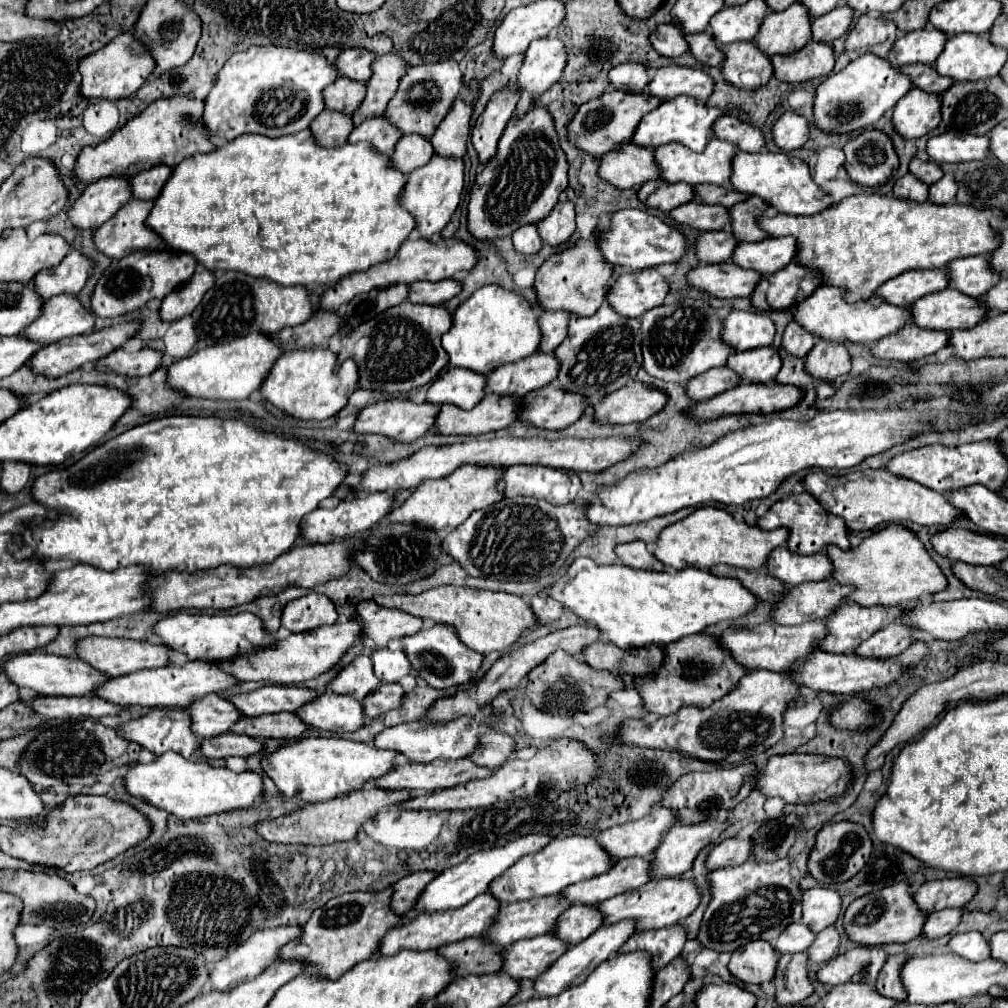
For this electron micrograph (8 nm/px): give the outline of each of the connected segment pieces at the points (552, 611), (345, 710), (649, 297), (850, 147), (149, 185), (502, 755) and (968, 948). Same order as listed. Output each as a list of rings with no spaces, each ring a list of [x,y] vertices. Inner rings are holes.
[[[533,595],[529,603],[531,603],[533,613],[539,619],[539,625],[547,625],[551,621],[557,621],[563,613],[563,605],[555,603],[549,595],[545,595],[545,597],[543,595]]]
[[[323,693],[313,705],[305,705],[297,713],[303,723],[333,733],[353,733],[363,727],[363,705],[353,697],[335,697],[335,693]]]
[[[635,271],[621,275],[607,291],[605,301],[621,317],[641,317],[645,311],[663,305],[669,287],[657,271]]]
[[[875,129],[863,131],[857,139],[849,141],[843,151],[847,157],[845,169],[851,181],[863,187],[885,185],[899,167],[891,139]]]
[[[157,165],[133,175],[129,179],[129,189],[133,199],[153,201],[159,195],[163,183],[169,179],[169,175],[171,175],[171,167],[165,167],[165,165]]]
[[[503,731],[483,733],[479,741],[479,749],[475,749],[475,753],[469,759],[475,761],[477,765],[487,765],[489,769],[497,769],[507,759],[513,757],[515,747],[517,747],[515,739]]]
[[[971,931],[971,933],[955,933],[951,937],[951,941],[947,943],[949,951],[953,955],[959,955],[967,961],[985,961],[989,957],[989,945],[987,945],[987,939],[977,933],[977,931]]]

